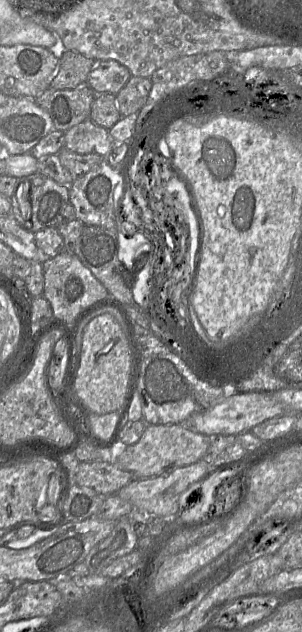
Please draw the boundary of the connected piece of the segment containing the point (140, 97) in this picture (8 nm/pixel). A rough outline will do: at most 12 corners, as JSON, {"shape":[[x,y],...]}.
{"shape":[[131,76],[115,95],[121,117],[146,103],[150,78]]}

